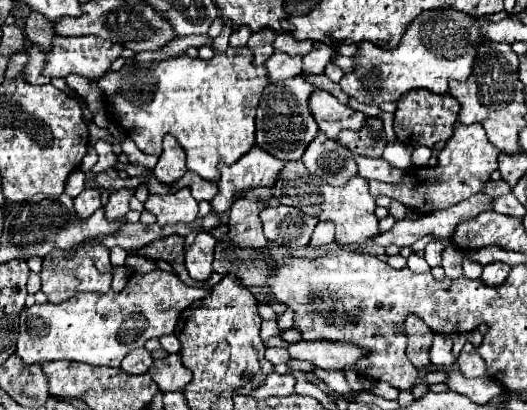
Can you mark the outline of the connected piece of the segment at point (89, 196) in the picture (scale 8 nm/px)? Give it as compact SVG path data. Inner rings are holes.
M85 189L75 197L75 213L77 219L83 221L87 217L91 217L99 207L101 207L101 193L97 193L97 189Z

